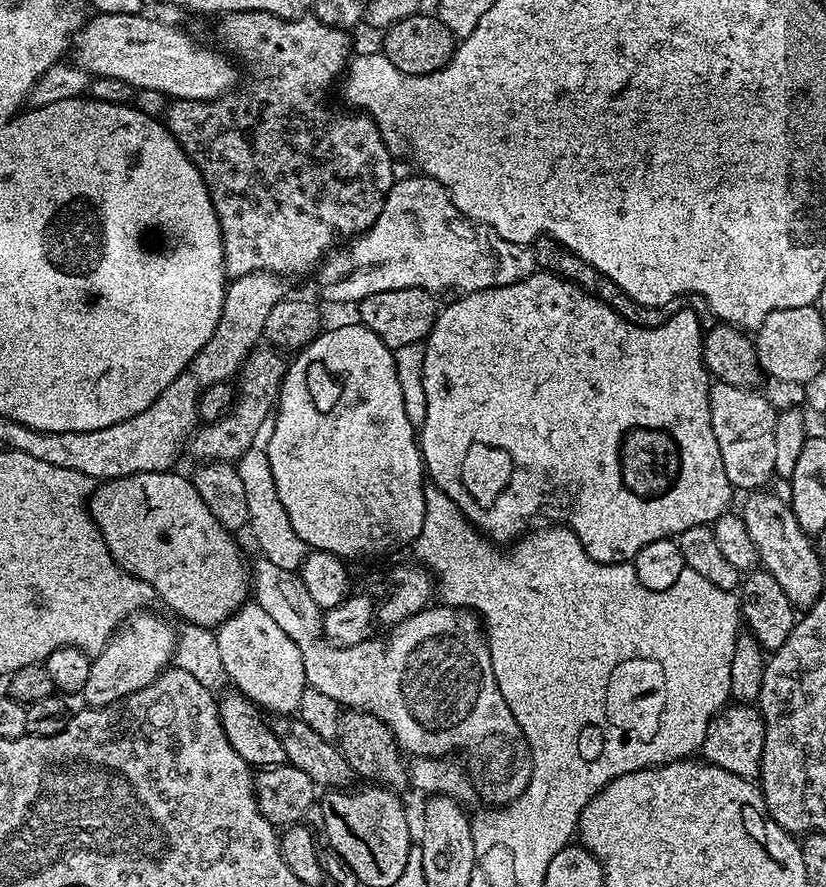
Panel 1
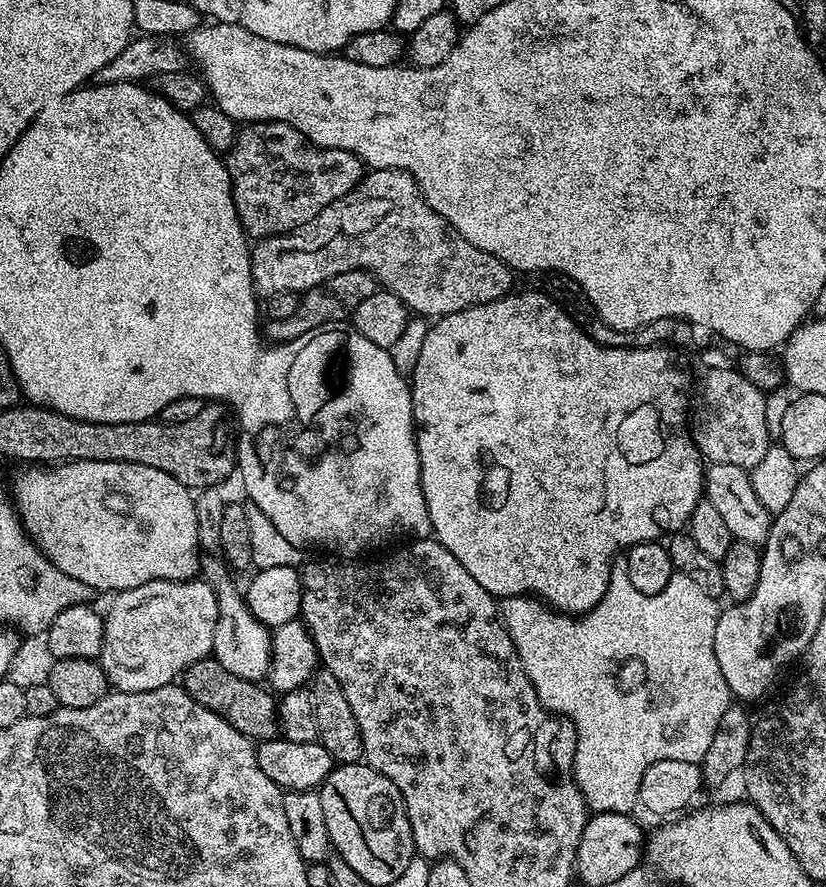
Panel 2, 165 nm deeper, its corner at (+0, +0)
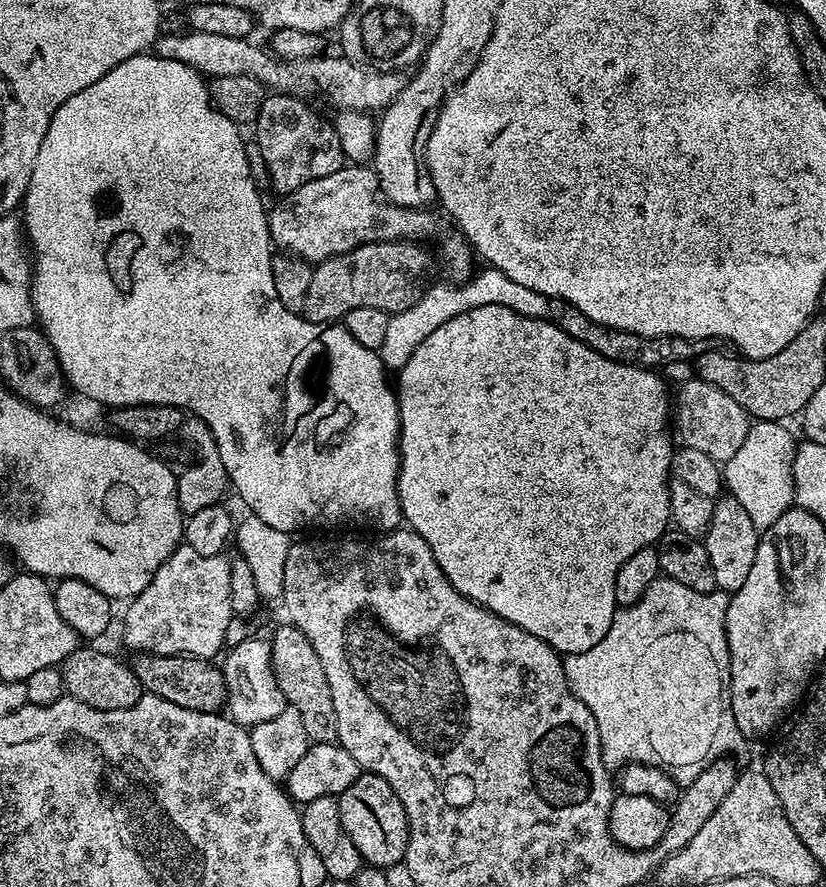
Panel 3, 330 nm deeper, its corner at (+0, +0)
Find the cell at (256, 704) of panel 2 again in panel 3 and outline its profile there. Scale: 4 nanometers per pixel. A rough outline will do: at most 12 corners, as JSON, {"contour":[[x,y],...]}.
{"contour":[[136,654],[145,693],[220,712],[228,696],[211,659]]}

